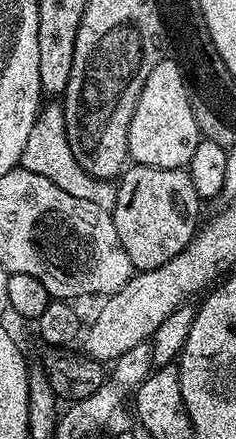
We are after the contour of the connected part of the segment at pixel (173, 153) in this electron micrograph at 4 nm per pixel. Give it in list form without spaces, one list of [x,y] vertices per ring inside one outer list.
[[[163,57],[156,68],[152,68],[152,76],[148,76],[132,116],[128,130],[130,158],[139,166],[181,170],[189,167],[199,140],[200,133],[190,103],[190,93],[186,91],[182,67],[173,57]]]

